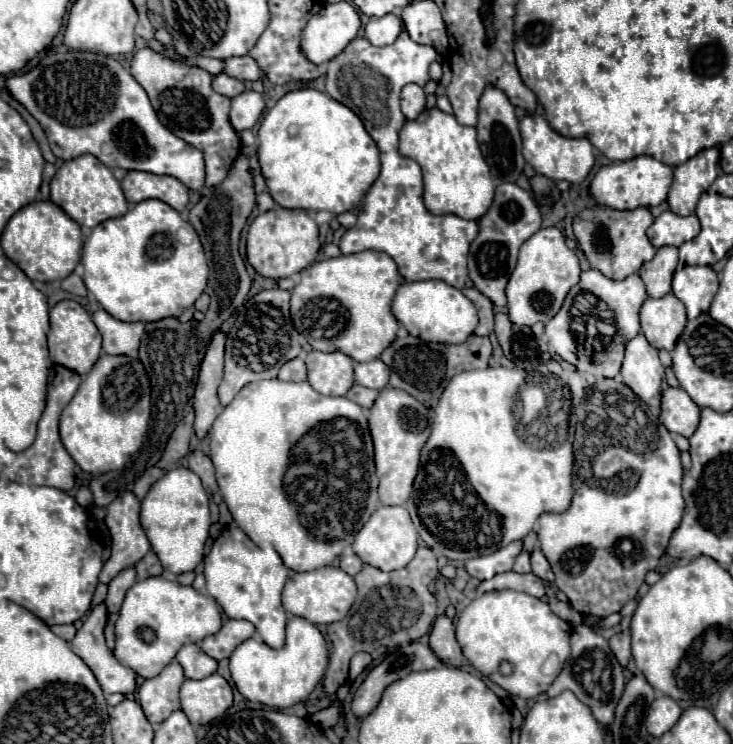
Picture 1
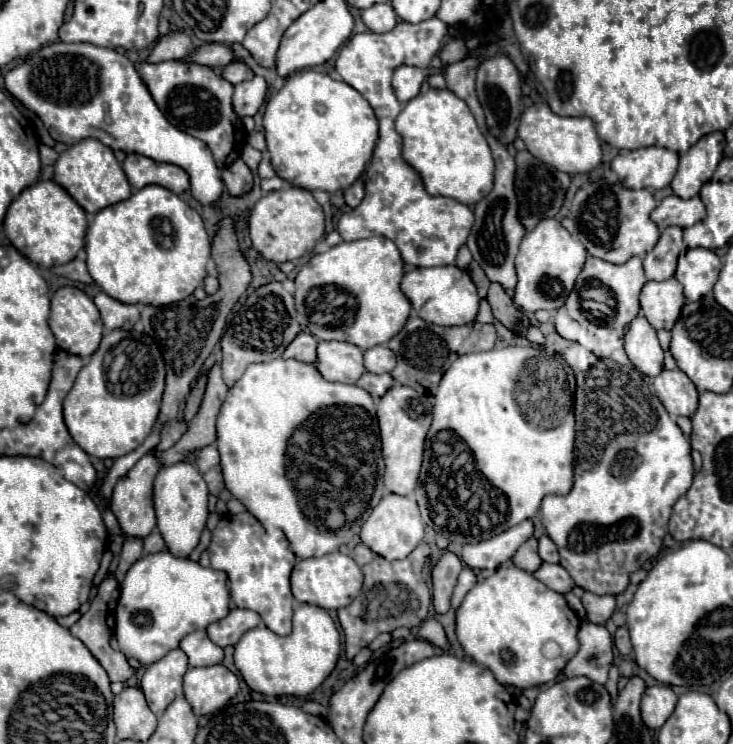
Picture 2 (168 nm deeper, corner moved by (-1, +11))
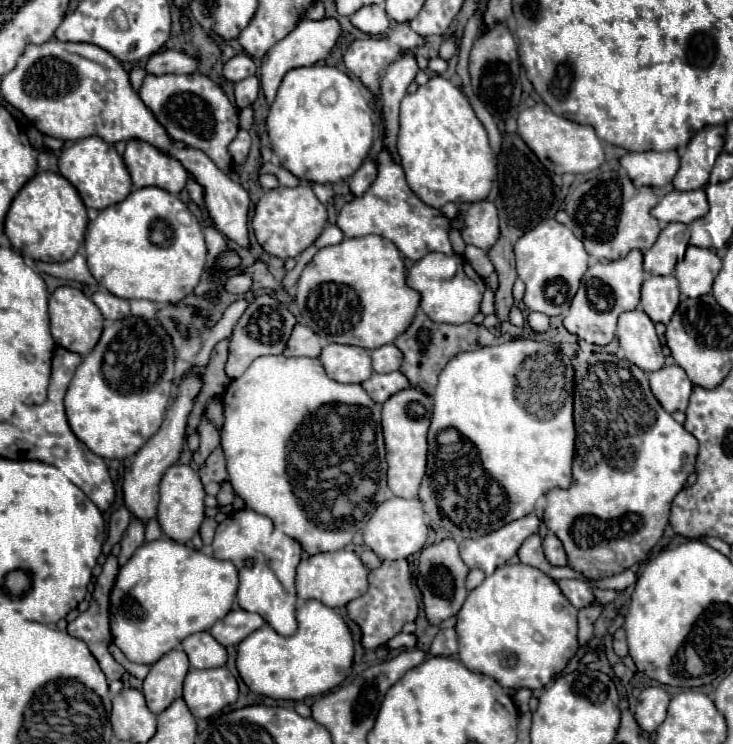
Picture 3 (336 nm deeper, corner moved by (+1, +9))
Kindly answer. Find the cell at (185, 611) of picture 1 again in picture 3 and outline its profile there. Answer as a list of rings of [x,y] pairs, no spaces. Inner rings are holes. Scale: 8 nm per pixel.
[[[158,538],[144,542],[132,558],[120,568],[116,582],[110,592],[110,630],[114,644],[124,652],[130,662],[154,664],[166,652],[180,646],[184,638],[196,632],[210,630],[214,622],[222,620],[236,598],[238,590],[238,570],[232,562],[208,556],[190,544],[178,544],[170,538]]]

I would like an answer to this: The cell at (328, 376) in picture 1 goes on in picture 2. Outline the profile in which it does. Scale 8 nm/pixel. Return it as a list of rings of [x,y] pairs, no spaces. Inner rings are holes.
[[[320,342],[314,366],[330,382],[354,384],[364,374],[362,350],[350,342]]]

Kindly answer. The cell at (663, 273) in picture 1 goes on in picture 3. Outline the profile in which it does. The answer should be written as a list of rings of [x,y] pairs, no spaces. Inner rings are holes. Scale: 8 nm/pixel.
[[[680,222],[666,224],[656,244],[644,252],[644,270],[652,276],[666,276],[674,270],[678,256],[684,256],[688,247],[688,226]]]

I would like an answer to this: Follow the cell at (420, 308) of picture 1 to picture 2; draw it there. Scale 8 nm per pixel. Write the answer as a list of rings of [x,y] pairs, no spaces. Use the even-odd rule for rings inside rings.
[[[436,266],[436,268],[414,268],[408,274],[404,274],[400,290],[410,300],[412,308],[418,312],[422,320],[428,324],[438,326],[462,326],[476,318],[478,314],[478,292],[474,282],[470,280],[468,272],[456,268],[456,266]],[[418,302],[420,310],[418,310]]]

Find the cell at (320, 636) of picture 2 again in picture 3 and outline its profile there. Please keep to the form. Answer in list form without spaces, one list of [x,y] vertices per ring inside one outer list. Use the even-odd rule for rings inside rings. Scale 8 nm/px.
[[[318,600],[302,602],[302,606],[298,608],[298,632],[294,636],[288,638],[280,636],[272,626],[266,624],[238,644],[238,658],[236,658],[238,672],[244,684],[254,694],[262,694],[274,700],[296,700],[296,702],[306,696],[326,694],[336,686],[340,686],[352,672],[352,662],[354,662],[354,640],[348,624],[334,608],[328,608]]]

